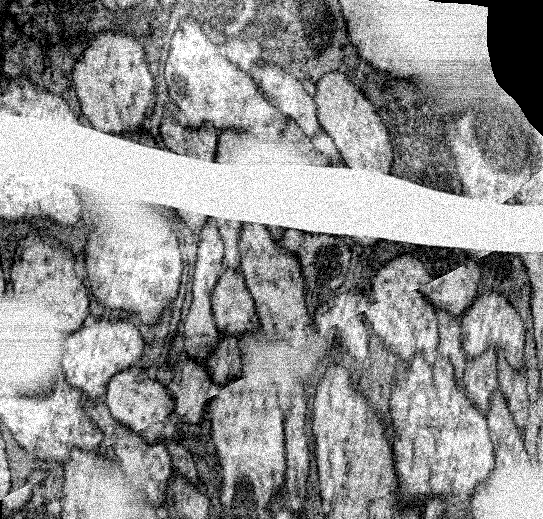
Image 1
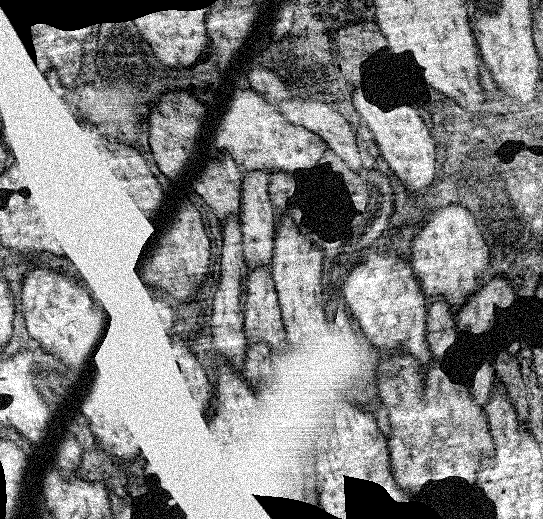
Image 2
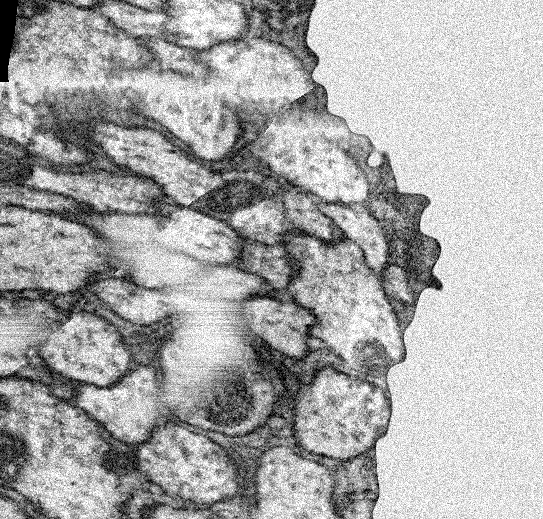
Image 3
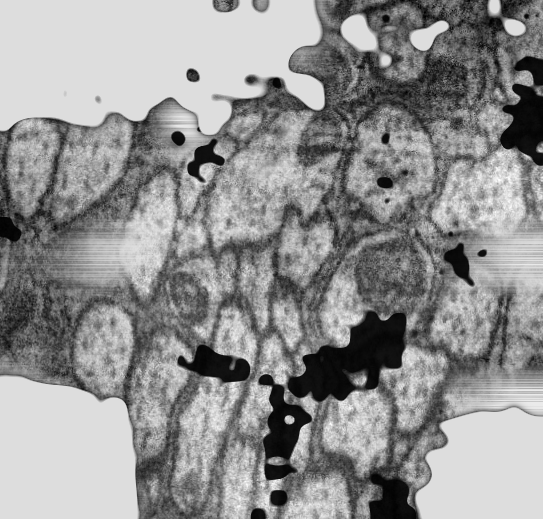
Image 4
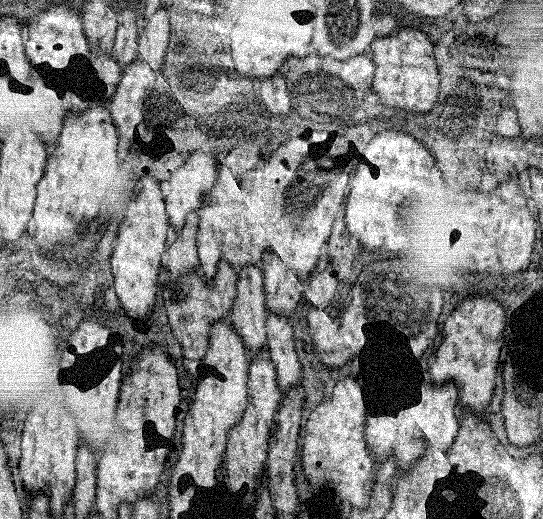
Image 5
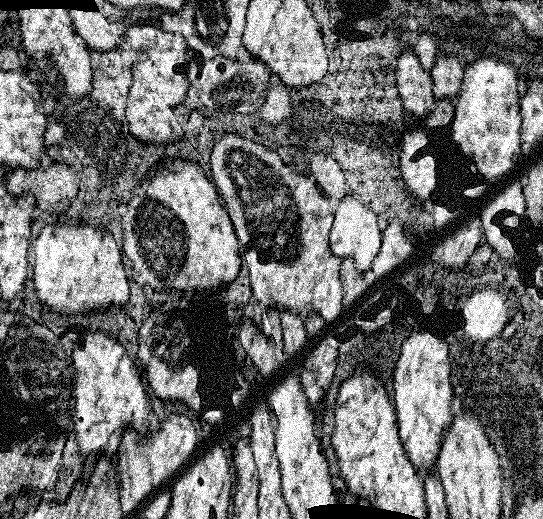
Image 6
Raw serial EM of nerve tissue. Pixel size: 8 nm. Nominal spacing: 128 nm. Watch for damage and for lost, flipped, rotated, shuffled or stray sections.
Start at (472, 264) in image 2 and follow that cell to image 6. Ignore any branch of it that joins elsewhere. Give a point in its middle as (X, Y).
(423, 371)

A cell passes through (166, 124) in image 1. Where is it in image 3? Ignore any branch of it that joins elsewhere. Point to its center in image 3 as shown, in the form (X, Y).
(282, 323)

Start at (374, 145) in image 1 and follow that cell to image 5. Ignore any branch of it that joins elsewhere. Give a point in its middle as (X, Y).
(140, 237)

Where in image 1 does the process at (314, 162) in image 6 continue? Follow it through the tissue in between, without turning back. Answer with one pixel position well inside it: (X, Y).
(242, 53)

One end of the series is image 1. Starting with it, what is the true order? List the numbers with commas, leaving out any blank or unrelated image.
1, 2, 3, 4, 5, 6

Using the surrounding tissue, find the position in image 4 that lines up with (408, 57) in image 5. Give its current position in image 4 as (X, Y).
(399, 45)

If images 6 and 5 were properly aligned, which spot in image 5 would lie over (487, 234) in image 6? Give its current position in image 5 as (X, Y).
(23, 253)

